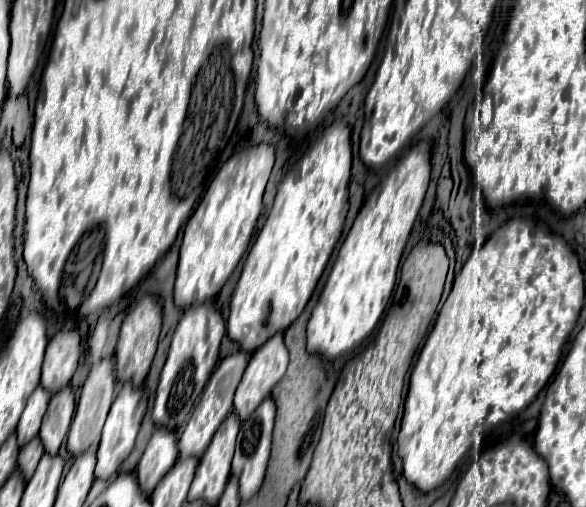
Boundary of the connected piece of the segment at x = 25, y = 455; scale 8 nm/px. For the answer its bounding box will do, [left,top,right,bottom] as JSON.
[17,438,45,482]

